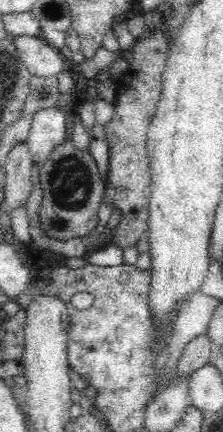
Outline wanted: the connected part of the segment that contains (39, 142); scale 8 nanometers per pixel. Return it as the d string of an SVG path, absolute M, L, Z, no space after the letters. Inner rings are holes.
M38 108L31 114L27 144L32 161L39 163L66 137L66 112L62 108Z

